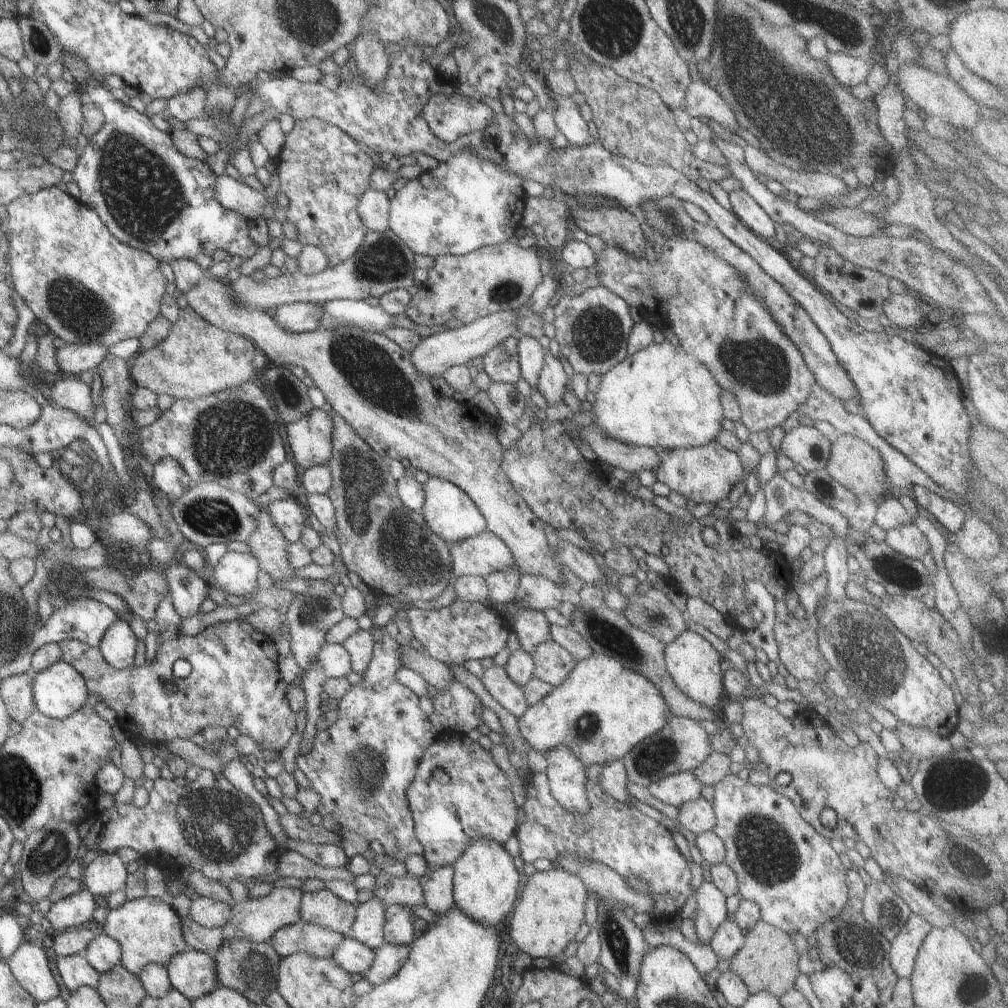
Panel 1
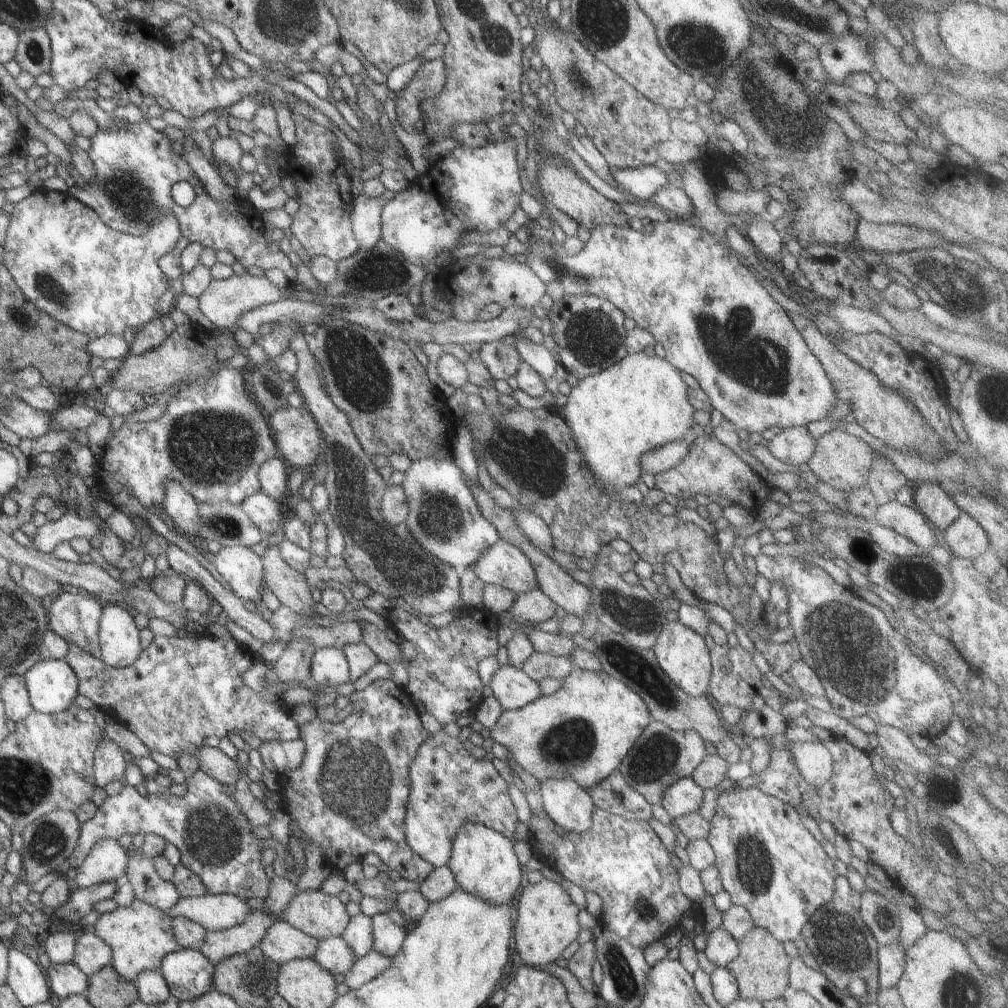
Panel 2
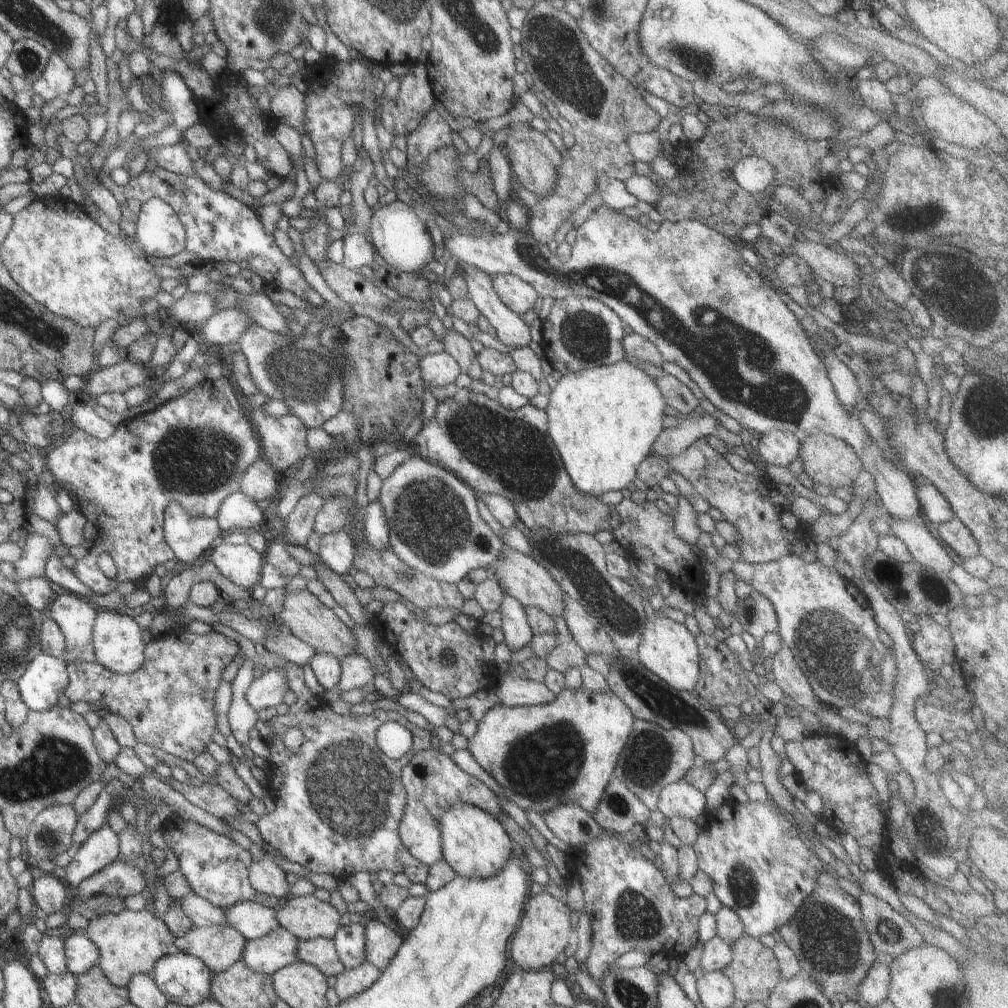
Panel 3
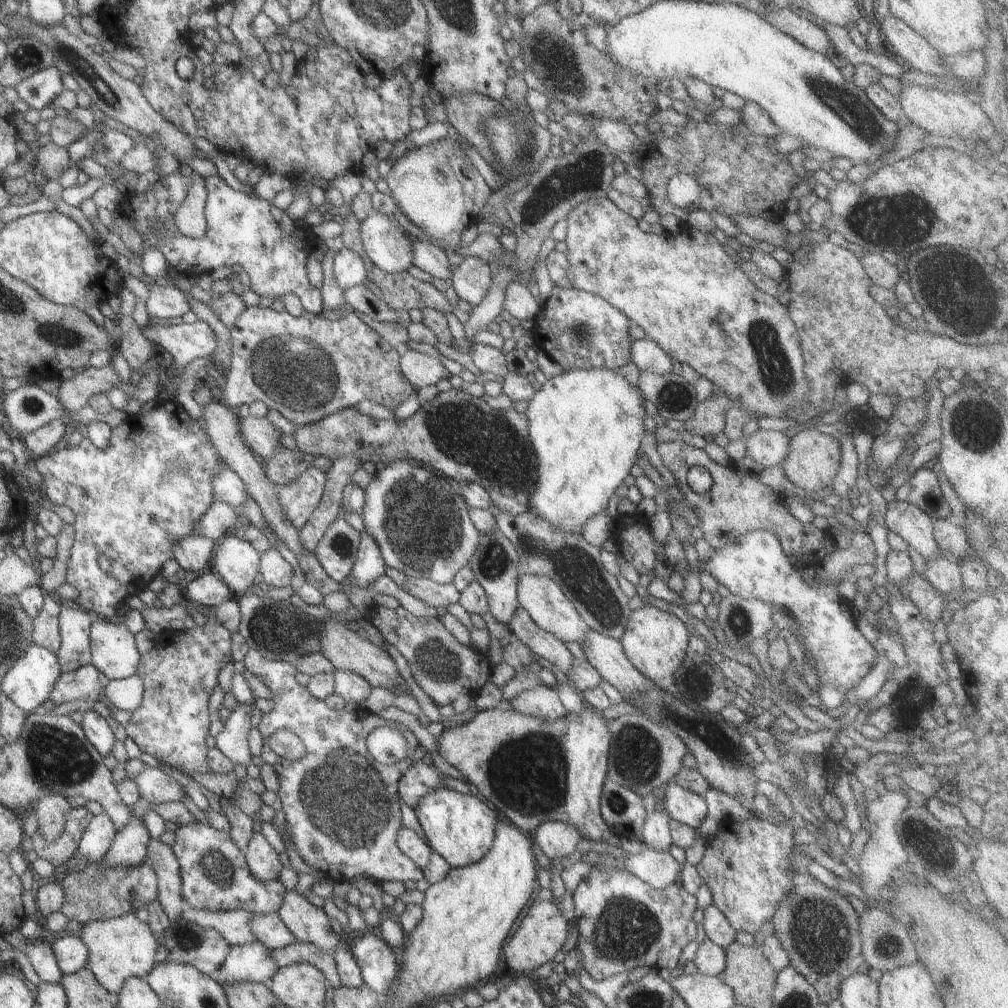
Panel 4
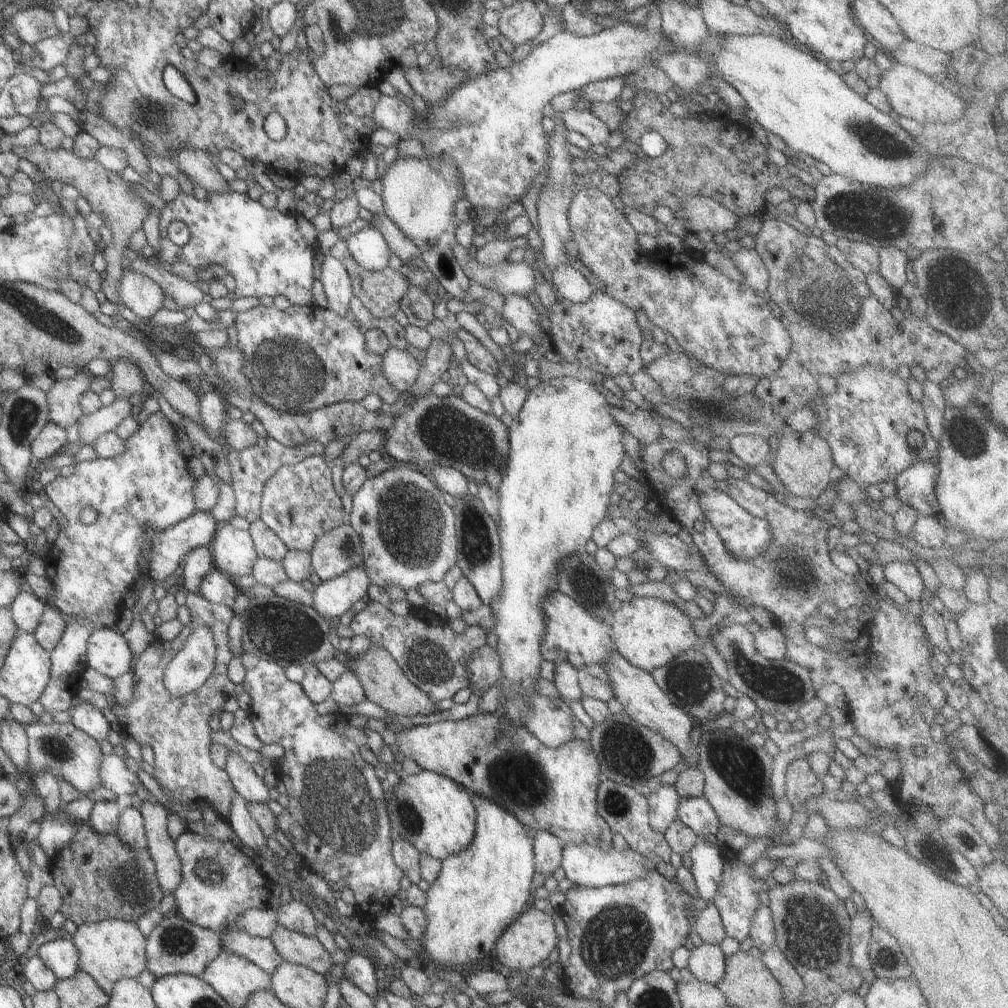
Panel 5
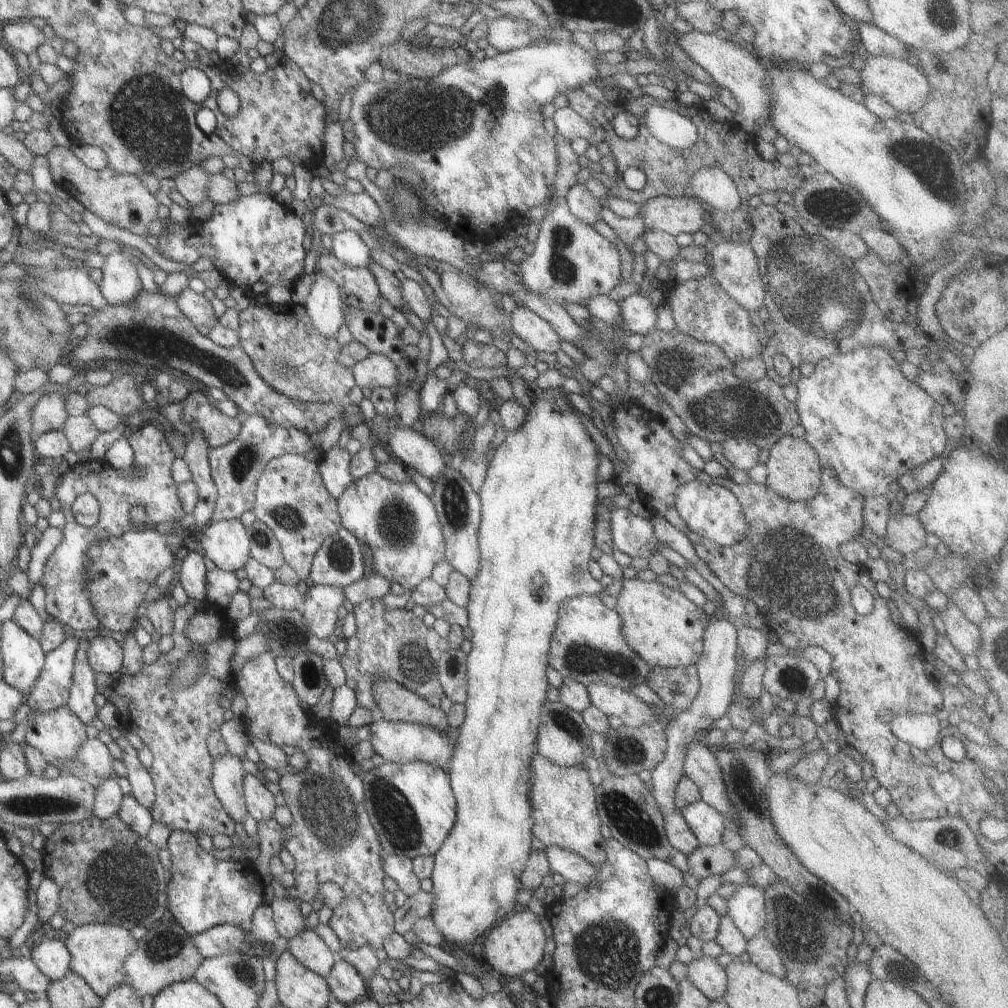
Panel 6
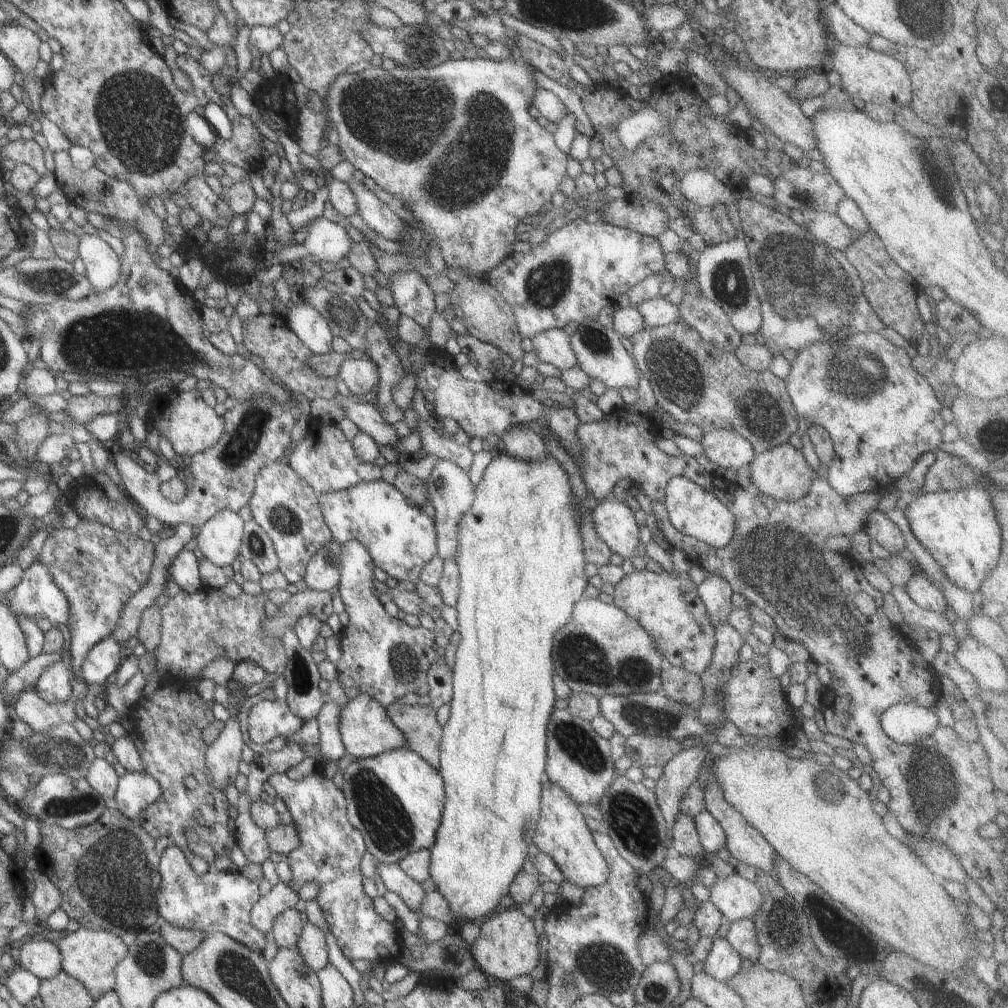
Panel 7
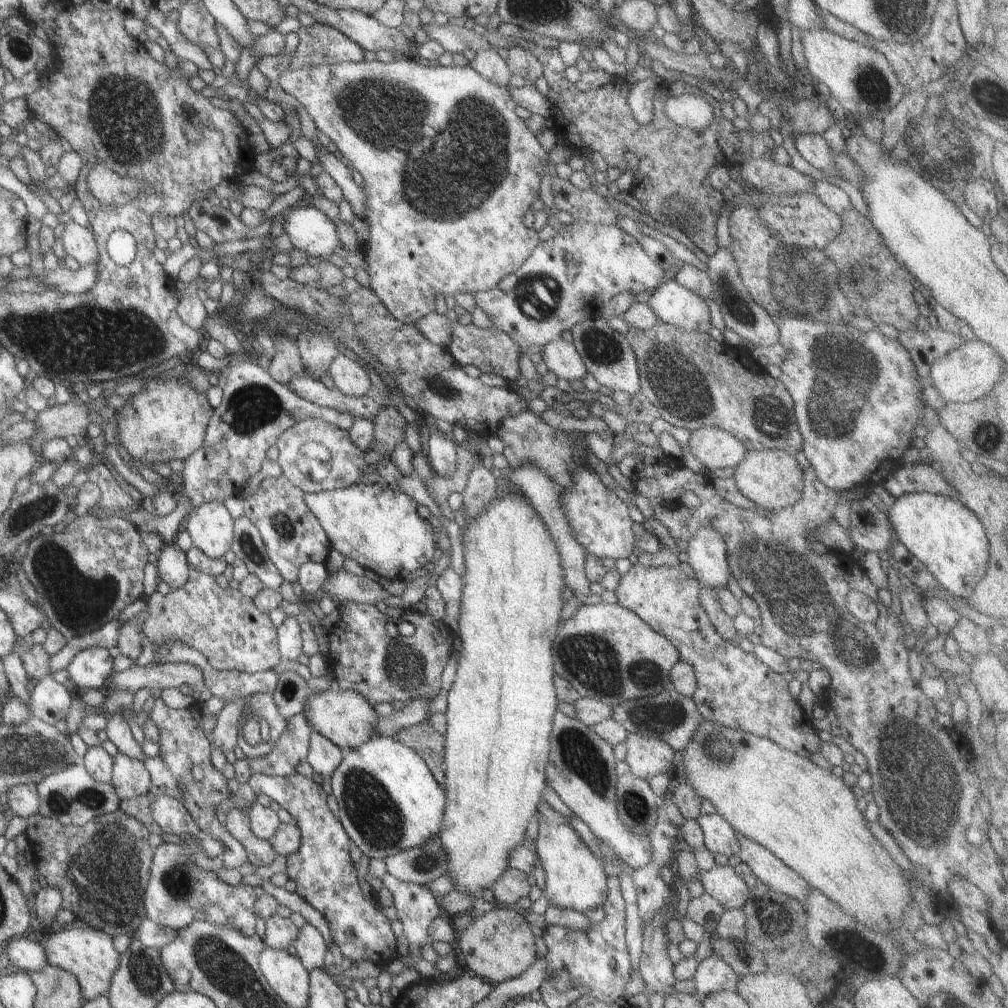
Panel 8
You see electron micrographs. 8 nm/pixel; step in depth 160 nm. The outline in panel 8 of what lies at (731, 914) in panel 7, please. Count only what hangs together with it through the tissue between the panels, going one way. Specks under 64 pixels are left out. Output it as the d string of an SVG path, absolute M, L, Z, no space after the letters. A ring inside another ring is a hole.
M714 865L710 870L701 872L699 882L715 902L724 910L741 909L749 898L746 884L729 865Z

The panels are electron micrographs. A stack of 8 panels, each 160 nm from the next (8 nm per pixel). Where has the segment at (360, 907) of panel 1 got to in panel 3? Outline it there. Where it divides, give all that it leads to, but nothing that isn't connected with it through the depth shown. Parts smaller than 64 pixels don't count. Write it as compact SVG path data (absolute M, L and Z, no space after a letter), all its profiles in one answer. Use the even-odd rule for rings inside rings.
M357 923L340 926L330 940L333 944L337 960L345 970L357 968L364 962L363 950L365 945L364 925Z

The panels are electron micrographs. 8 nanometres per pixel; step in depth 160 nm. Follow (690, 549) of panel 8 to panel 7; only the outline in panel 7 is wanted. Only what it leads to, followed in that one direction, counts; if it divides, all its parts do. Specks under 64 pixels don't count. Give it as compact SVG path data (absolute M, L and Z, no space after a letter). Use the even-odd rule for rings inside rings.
M708 575L701 584L696 586L696 591L706 608L712 628L725 623L732 607L729 601L732 590L727 582L720 576Z

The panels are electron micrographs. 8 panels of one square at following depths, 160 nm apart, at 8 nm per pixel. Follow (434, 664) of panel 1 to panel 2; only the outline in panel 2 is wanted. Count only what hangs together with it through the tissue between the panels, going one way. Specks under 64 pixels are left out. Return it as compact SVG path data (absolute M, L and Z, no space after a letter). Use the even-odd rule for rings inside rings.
M355 620L355 622L359 622L363 644L375 654L378 661L386 665L389 662L402 662L405 666L407 665L408 660L401 658L402 651L397 646L398 642L388 640L384 632L379 631L377 626L369 624L365 620Z

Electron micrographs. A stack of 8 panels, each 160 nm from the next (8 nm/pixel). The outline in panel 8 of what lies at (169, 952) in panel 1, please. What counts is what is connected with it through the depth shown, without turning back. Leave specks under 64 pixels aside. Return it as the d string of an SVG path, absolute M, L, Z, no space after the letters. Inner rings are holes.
M86 927L84 929L61 929L51 932L49 938L40 945L49 965L59 967L71 973L78 982L82 998L93 1000L109 988L111 975L115 972L119 962L119 953L111 944L112 937L103 931Z

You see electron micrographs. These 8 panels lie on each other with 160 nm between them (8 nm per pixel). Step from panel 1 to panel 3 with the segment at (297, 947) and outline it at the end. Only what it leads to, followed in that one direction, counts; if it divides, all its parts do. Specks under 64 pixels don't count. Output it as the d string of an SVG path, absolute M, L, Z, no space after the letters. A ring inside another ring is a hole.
M277 926L264 936L247 939L239 962L245 964L251 972L273 975L283 966L295 961L295 944L295 936Z

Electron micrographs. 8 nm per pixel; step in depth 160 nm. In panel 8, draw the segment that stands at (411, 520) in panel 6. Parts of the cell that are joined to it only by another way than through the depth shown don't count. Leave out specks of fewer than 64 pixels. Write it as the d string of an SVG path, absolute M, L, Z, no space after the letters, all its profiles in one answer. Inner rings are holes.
M353 483L340 489L303 493L303 500L326 534L330 549L356 560L365 570L370 569L379 577L404 580L410 572L429 562L435 552L436 530L429 525L426 514L411 497L393 488L377 483Z

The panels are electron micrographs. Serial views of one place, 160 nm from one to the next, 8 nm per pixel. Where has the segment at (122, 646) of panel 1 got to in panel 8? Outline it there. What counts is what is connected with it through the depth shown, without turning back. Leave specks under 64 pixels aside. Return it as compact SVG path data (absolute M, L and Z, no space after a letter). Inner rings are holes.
M89 647L75 653L63 669L68 682L74 686L74 693L99 688L112 673L112 659L107 649L101 647Z

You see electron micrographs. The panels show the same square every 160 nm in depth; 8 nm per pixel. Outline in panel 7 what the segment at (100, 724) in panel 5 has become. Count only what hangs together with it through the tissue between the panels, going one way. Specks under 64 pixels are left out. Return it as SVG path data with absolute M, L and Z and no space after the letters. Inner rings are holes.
M79 519L73 529L47 530L35 561L49 569L52 581L68 600L68 622L65 624L70 632L67 664L76 681L82 680L80 664L85 653L97 642L110 636L122 616L124 604L146 583L153 557L154 546L151 541L145 541L127 532L113 530L95 521Z

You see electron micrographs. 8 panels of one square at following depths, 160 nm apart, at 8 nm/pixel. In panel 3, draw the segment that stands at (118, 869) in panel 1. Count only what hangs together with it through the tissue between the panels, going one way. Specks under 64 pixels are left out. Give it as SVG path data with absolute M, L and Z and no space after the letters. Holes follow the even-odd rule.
M108 825L96 829L79 846L73 859L63 868L64 881L72 889L89 876L113 863L119 856L117 835Z

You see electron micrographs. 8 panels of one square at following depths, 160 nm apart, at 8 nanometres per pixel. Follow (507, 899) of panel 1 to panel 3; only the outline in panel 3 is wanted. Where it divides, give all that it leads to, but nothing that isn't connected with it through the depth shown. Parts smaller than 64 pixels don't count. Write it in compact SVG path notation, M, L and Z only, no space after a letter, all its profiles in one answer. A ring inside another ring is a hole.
M455 802L443 808L438 816L437 828L442 860L447 862L454 875L468 878L493 876L503 866L503 860L512 854L510 838L496 818L467 802Z

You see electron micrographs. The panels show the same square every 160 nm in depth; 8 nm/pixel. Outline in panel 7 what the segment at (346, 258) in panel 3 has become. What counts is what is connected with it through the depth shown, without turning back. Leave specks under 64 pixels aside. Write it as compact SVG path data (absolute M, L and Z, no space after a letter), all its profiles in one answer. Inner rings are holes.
M294 298L294 304L286 314L286 323L312 354L320 355L330 350L332 334L328 322L310 304Z

